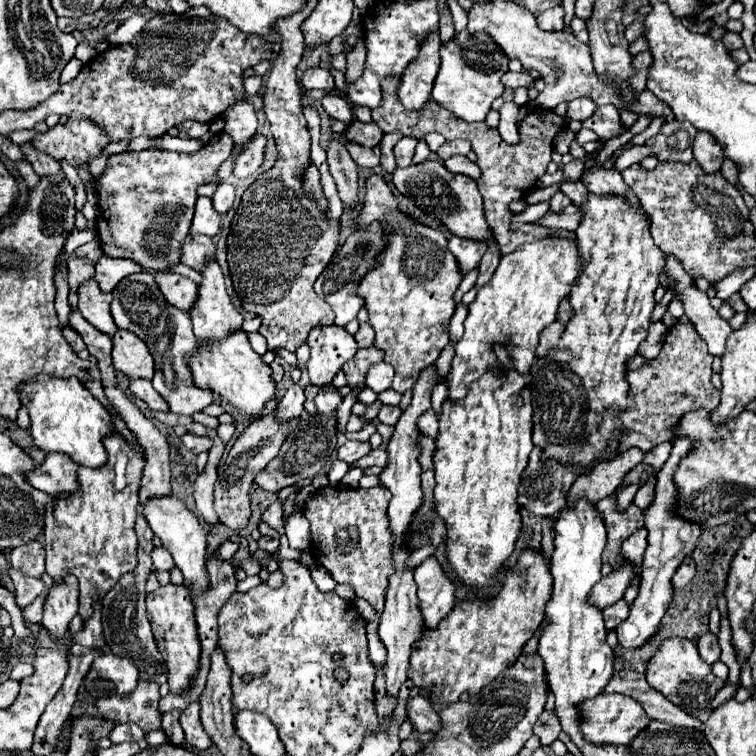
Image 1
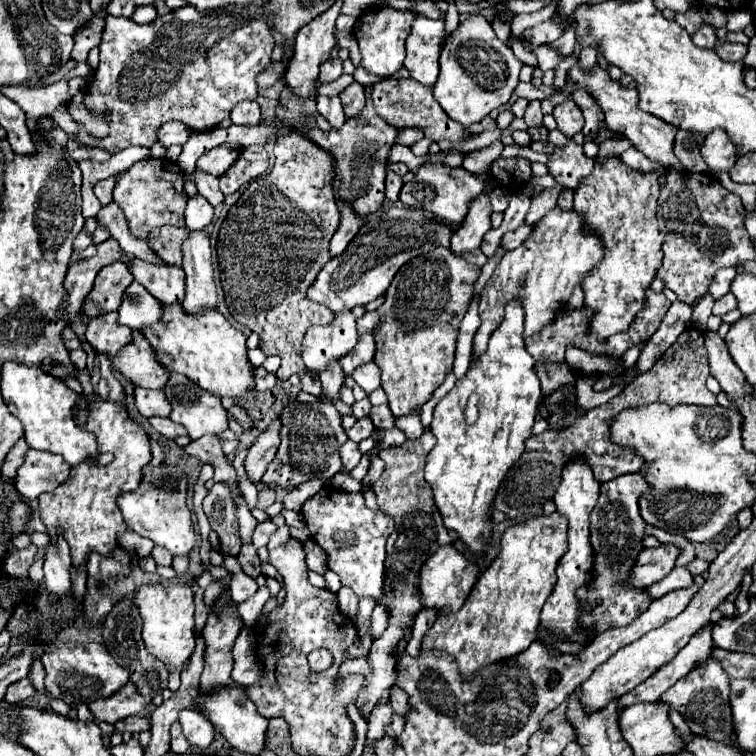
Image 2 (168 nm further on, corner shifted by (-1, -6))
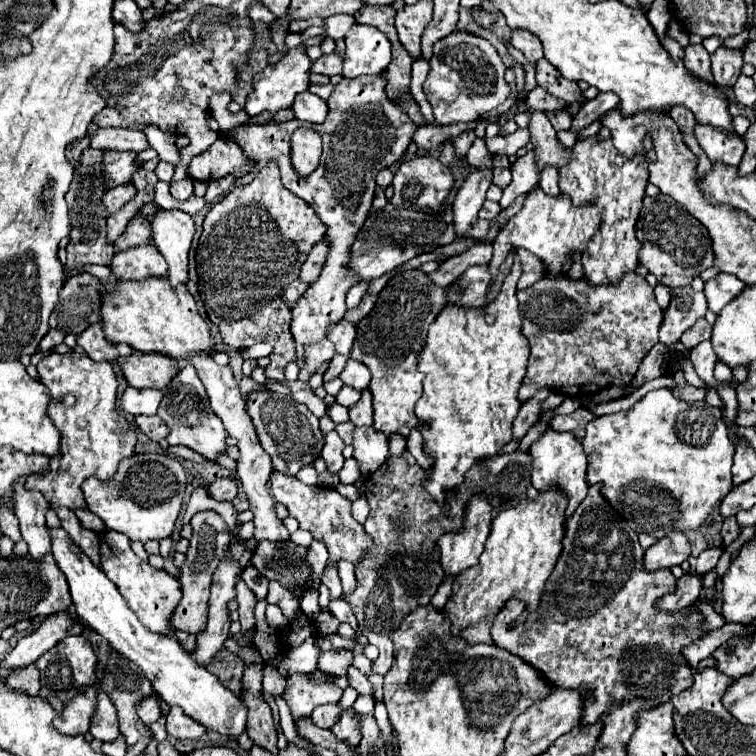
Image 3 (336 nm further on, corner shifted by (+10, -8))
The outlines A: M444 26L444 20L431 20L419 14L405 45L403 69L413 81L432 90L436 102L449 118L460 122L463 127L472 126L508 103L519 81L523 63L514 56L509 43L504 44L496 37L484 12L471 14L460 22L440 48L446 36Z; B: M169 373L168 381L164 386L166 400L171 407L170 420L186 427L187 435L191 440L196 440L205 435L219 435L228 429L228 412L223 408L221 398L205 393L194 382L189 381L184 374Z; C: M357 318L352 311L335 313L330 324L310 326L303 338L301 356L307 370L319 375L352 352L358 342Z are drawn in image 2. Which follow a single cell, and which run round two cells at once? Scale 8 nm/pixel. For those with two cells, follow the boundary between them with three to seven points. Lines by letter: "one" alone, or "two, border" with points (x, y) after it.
A: two, border (441, 48), (438, 55), (438, 74), (432, 88)
B: one
C: one

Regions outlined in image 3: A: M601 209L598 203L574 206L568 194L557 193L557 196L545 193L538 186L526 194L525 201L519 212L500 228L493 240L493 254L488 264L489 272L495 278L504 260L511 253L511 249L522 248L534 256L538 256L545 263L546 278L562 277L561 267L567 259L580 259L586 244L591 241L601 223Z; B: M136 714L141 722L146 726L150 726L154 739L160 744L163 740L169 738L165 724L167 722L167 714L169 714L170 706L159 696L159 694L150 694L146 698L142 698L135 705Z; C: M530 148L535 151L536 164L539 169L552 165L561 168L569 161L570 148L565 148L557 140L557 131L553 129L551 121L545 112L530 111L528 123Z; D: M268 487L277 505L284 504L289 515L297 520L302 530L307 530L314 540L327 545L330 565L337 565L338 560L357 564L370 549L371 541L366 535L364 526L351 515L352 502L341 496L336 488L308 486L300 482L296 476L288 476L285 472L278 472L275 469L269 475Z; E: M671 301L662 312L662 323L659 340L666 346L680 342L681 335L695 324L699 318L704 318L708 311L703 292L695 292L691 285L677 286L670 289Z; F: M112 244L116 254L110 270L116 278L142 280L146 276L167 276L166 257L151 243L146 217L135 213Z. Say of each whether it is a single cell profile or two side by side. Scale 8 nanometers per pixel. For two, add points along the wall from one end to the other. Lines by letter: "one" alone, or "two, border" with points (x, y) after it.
A: one
B: two, border (155, 693), (160, 704), (161, 713), (158, 719), (150, 726)
C: one
D: one
E: one
F: two, border (150, 242), (138, 243), (127, 249), (115, 252)

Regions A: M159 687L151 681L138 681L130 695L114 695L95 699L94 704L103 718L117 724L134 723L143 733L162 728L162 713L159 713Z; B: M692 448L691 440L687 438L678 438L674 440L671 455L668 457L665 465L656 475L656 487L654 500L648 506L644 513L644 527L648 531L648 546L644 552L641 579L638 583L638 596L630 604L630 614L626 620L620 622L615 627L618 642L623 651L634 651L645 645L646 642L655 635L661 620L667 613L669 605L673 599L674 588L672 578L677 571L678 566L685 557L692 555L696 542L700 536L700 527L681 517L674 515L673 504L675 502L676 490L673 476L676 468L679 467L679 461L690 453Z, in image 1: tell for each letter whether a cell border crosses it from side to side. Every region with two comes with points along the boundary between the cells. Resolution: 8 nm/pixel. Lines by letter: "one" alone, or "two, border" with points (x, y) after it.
A: one
B: one

